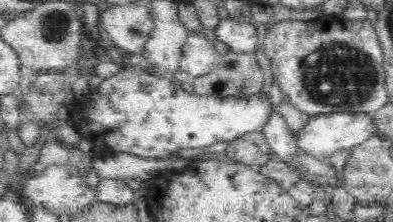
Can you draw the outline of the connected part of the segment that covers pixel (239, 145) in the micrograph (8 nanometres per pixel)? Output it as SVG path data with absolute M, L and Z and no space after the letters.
M257 130L229 141L223 155L229 157L226 160L247 165L249 169L263 175L260 168L271 159L271 152L272 149L265 139L265 134L262 130Z

